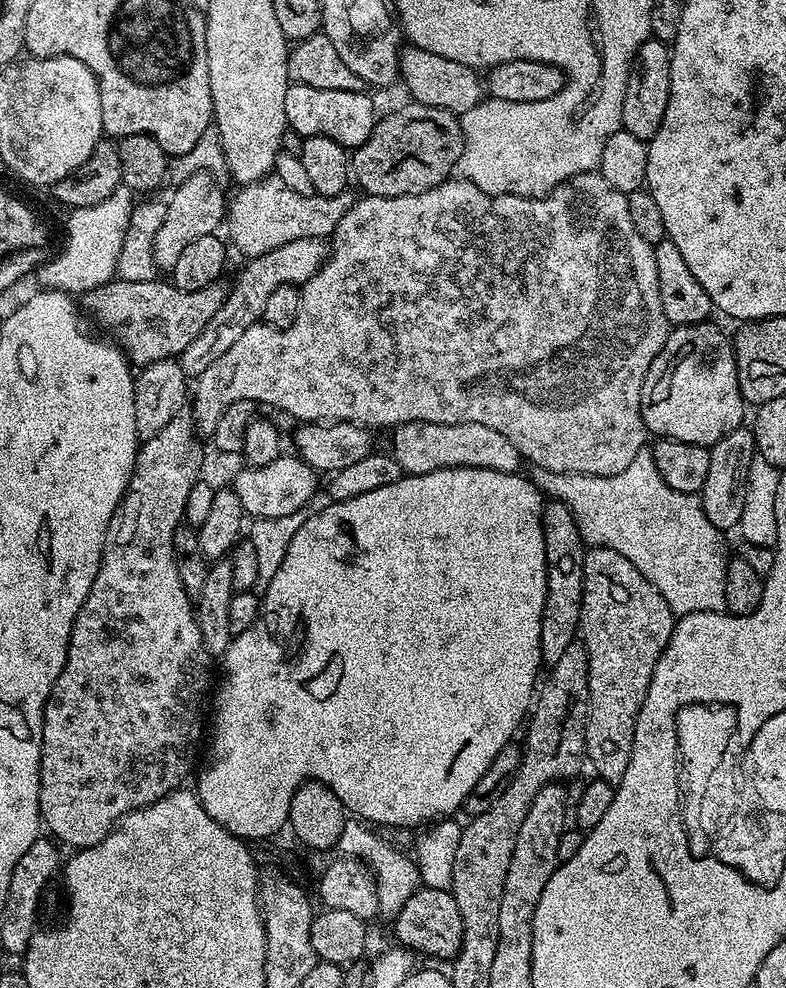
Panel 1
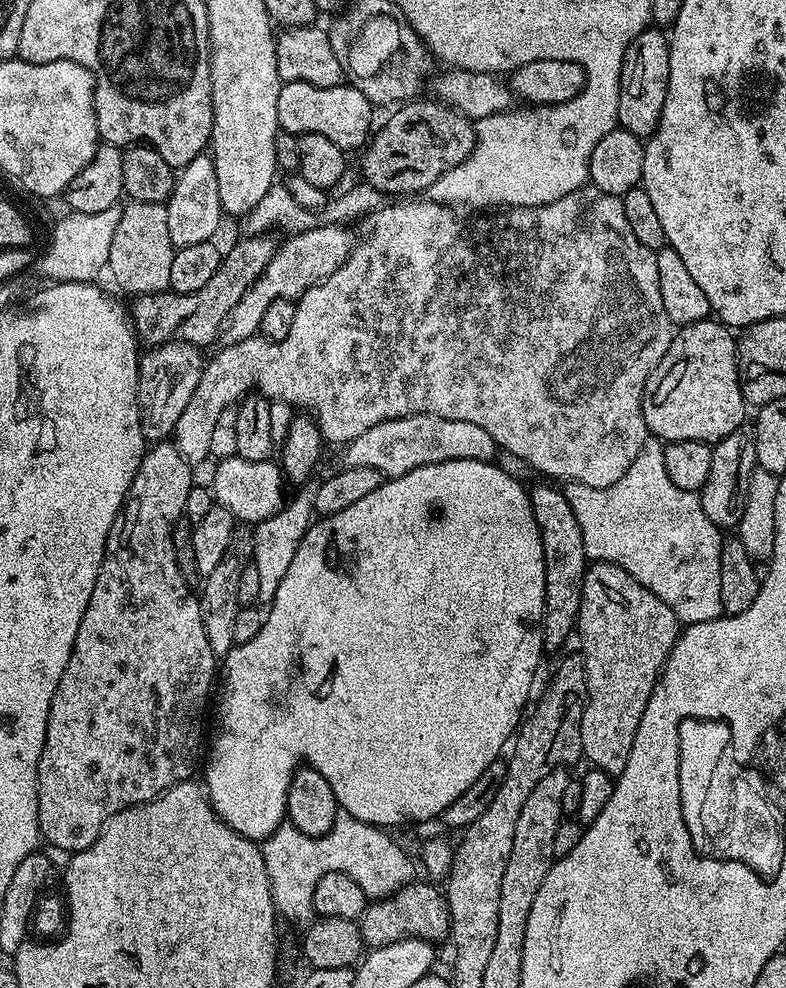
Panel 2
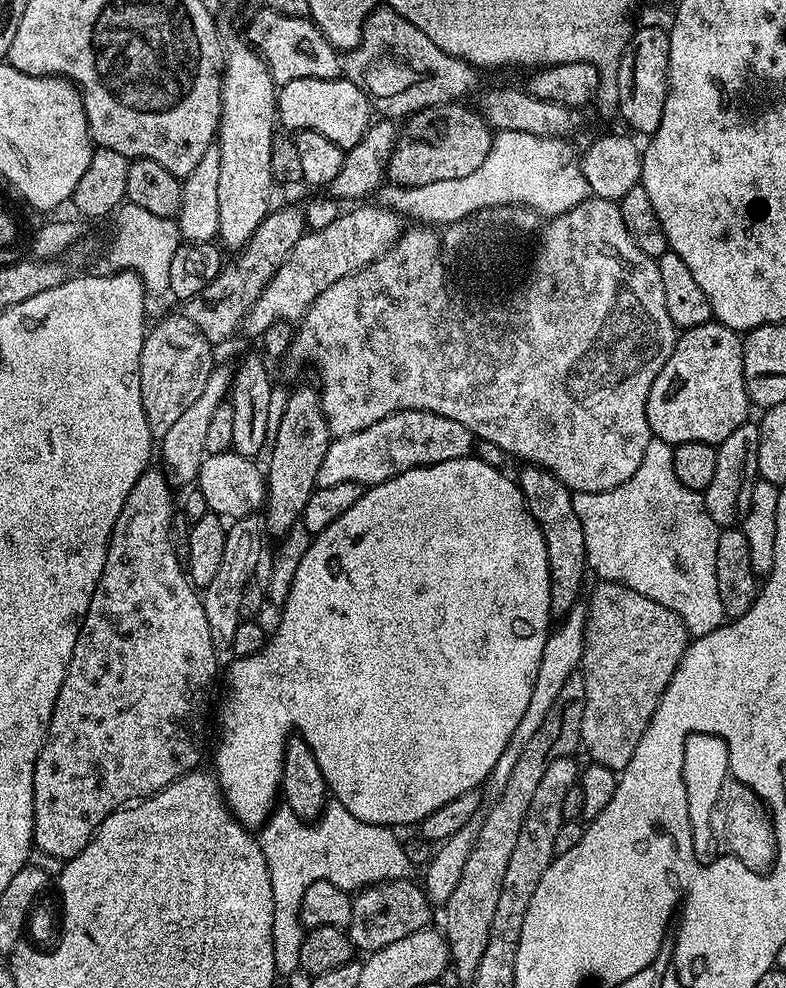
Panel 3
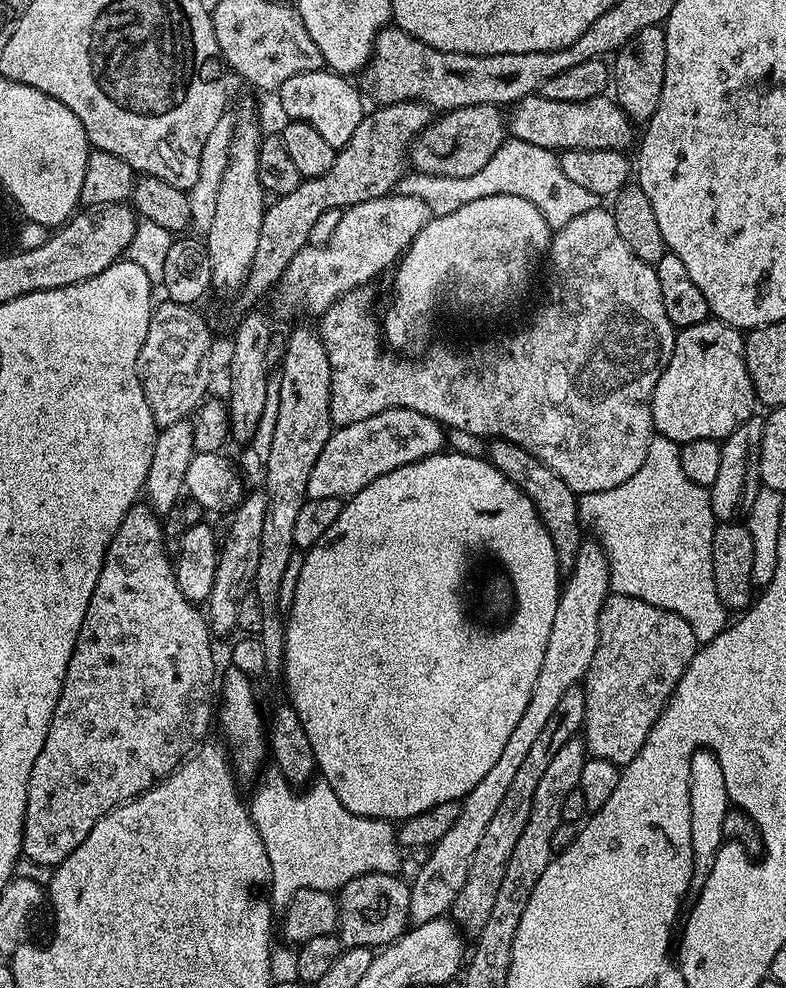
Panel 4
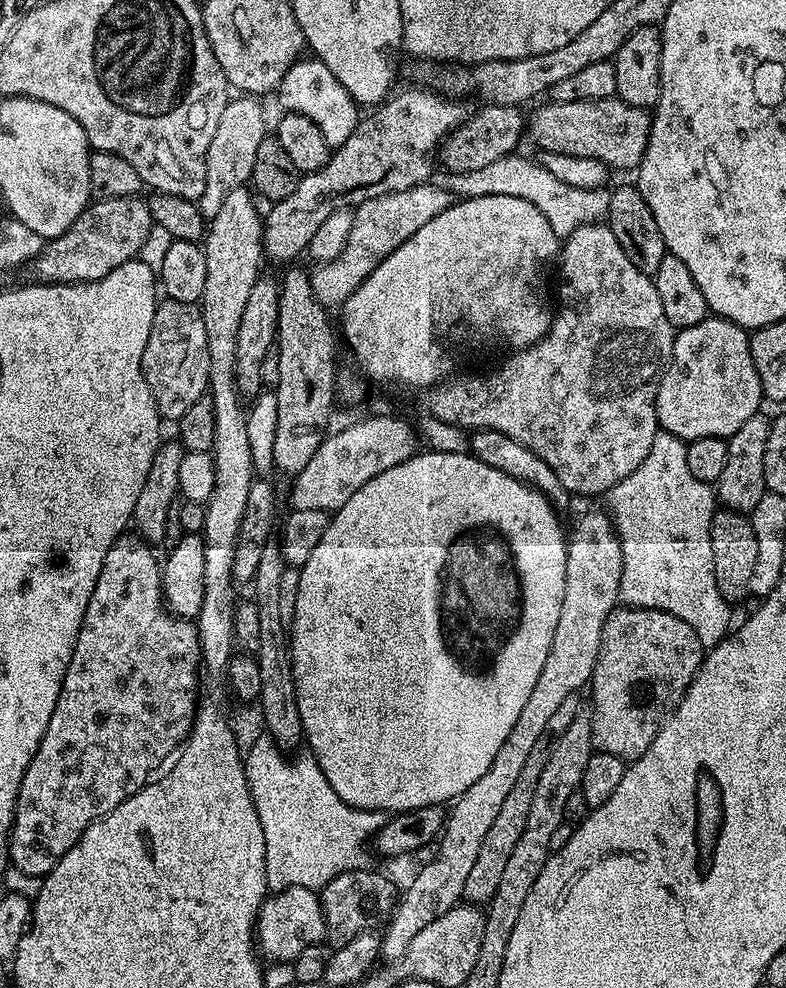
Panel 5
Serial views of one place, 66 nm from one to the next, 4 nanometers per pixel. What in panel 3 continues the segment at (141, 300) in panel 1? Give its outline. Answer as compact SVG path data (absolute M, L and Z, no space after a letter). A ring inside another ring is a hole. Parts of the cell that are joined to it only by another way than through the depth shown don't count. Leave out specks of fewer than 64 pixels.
M273 207L258 226L258 230L254 230L252 237L244 243L244 247L233 255L236 257L221 267L214 282L210 282L206 290L202 290L198 296L187 301L187 315L200 327L201 334L212 345L220 346L223 340L228 340L235 332L241 331L250 306L254 306L258 294L266 290L270 278L278 274L278 266L286 262L290 250L294 250L298 238L302 238L305 231L306 221L299 207L297 209Z

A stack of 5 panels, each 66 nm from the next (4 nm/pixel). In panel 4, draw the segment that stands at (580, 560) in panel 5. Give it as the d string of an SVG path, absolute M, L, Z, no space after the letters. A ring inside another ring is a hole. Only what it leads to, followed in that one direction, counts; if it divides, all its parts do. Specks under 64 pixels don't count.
M581 543L572 571L567 573L561 587L558 610L554 610L554 626L550 626L550 642L546 642L546 654L542 658L542 670L538 670L538 682L534 682L534 690L530 694L530 702L526 702L522 719L510 733L510 739L502 749L498 762L490 766L486 778L482 778L482 782L478 782L478 786L471 788L464 797L458 822L454 822L443 838L432 845L425 855L429 856L425 858L424 865L416 872L416 881L411 881L411 919L416 924L439 920L451 913L454 898L458 898L458 890L466 886L474 850L478 850L478 842L482 842L482 834L486 834L486 826L490 826L490 818L494 818L514 773L522 766L522 762L526 762L526 754L530 754L530 749L534 747L534 738L542 735L542 729L546 727L546 722L550 722L550 714L554 714L554 706L558 706L562 694L566 694L570 686L583 681L588 675L594 650L600 645L602 606L607 602L612 587L608 555L599 543L591 543Z

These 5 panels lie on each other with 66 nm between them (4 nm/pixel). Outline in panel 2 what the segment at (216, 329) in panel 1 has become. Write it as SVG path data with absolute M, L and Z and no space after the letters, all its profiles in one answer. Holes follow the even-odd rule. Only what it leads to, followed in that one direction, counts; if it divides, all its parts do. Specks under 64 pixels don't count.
M317 223L315 227L305 230L304 232L293 232L287 238L285 244L281 243L276 249L274 258L262 270L262 274L242 294L242 302L230 310L226 318L224 327L221 328L218 337L221 345L237 344L246 338L257 335L260 331L262 314L270 310L270 306L276 300L296 300L305 292L310 290L318 282L330 278L334 270L338 270L346 262L346 258L352 253L354 236L348 233L347 227L338 224Z

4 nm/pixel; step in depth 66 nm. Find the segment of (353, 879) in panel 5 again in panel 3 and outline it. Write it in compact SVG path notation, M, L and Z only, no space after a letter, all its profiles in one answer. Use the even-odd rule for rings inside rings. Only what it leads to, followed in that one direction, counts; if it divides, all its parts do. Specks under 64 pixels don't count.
M411 879L388 880L384 884L371 884L368 888L361 888L352 896L352 913L346 929L352 945L364 954L371 954L390 946L390 942L398 942L398 938L406 938L420 929L429 927L433 909L430 901L419 883L411 884Z

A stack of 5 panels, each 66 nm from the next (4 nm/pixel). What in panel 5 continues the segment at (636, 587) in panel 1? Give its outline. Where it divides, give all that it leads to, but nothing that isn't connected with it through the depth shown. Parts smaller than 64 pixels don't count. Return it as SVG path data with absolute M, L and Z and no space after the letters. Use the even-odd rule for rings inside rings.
M617 606L602 626L602 642L598 662L592 671L592 742L595 751L614 754L619 760L631 762L646 754L650 742L658 734L661 724L680 705L686 690L691 686L706 650L698 642L698 634L690 630L682 618L649 608Z

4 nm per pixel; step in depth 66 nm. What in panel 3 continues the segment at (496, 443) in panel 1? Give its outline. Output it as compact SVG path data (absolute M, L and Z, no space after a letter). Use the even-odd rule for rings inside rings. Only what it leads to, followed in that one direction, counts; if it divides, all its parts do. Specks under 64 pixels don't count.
M422 410L395 412L374 422L374 426L366 426L366 430L335 437L326 450L326 458L322 458L316 482L322 488L338 486L338 482L354 482L361 486L382 484L411 468L450 462L473 455L473 452L473 434L469 428L462 426L462 422Z

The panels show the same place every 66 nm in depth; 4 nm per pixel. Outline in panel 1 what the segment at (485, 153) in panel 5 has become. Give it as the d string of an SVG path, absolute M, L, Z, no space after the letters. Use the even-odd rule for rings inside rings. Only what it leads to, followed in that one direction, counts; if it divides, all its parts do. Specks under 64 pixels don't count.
M407 102L401 108L388 112L377 119L374 130L362 146L358 146L350 156L350 176L360 183L359 191L370 196L405 196L406 194L422 194L426 190L434 190L443 180L455 173L458 158L462 158L464 135L460 120L445 108L422 106L415 102Z

